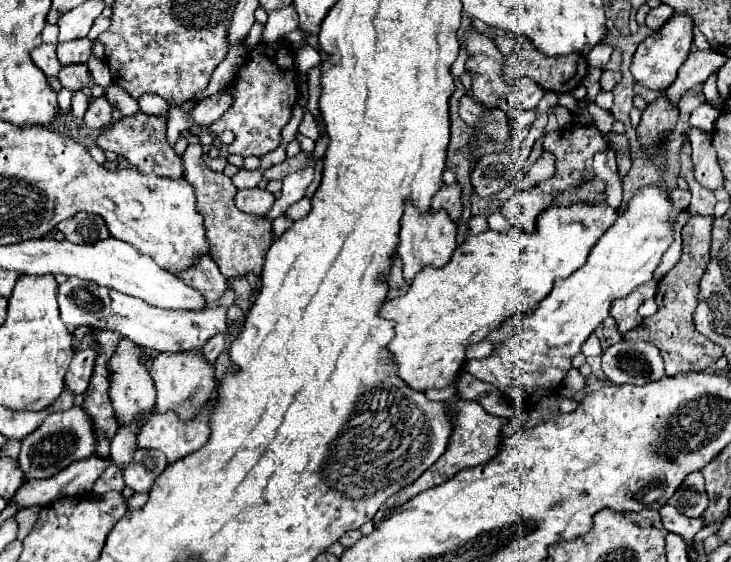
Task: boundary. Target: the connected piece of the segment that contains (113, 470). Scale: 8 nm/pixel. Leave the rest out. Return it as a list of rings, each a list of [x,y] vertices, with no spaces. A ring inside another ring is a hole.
[[[110,463],[110,467],[96,479],[92,491],[122,491],[124,487],[126,483],[122,479],[122,471],[114,463]]]

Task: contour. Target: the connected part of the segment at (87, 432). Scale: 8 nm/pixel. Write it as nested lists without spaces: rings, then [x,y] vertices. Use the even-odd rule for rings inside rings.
[[[70,407],[68,411],[62,413],[52,413],[46,417],[46,421],[26,435],[22,439],[20,447],[20,469],[30,477],[30,479],[48,479],[62,469],[66,469],[70,463],[90,457],[96,449],[96,431],[90,415],[82,407]]]

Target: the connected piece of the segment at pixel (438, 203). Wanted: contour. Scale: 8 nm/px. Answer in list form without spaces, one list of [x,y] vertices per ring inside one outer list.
[[[458,183],[452,185],[442,185],[440,191],[432,197],[432,209],[446,209],[452,221],[458,221],[460,213],[462,213],[462,205],[460,205],[460,189]]]

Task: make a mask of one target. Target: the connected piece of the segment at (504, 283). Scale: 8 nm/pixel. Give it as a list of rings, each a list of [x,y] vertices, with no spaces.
[[[572,205],[572,207],[550,207],[538,219],[538,231],[534,235],[512,229],[510,233],[496,233],[492,229],[468,237],[460,247],[454,249],[452,259],[440,267],[424,267],[412,281],[412,287],[406,295],[384,303],[380,317],[396,321],[396,335],[386,345],[392,353],[398,377],[412,387],[414,391],[426,393],[428,389],[444,389],[454,385],[458,371],[464,363],[464,351],[472,343],[480,343],[492,329],[496,329],[504,319],[518,313],[534,309],[550,291],[552,283],[558,277],[572,275],[578,267],[584,265],[590,249],[600,239],[600,235],[614,223],[618,211],[610,205]]]

